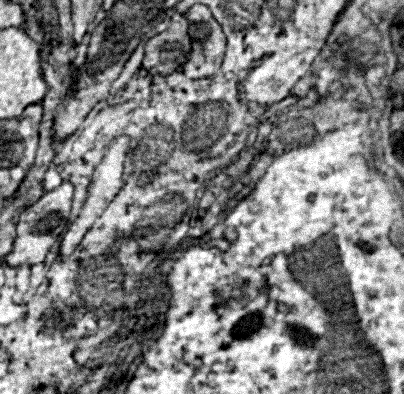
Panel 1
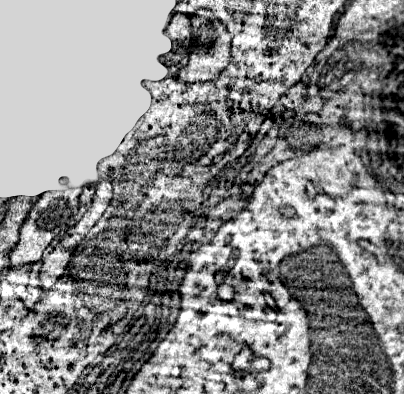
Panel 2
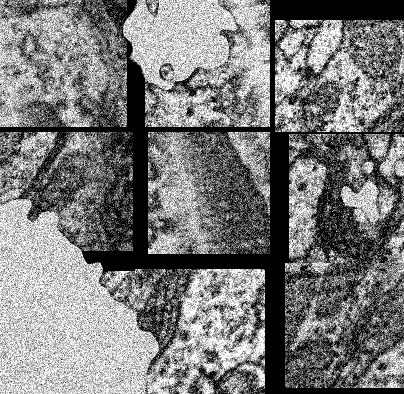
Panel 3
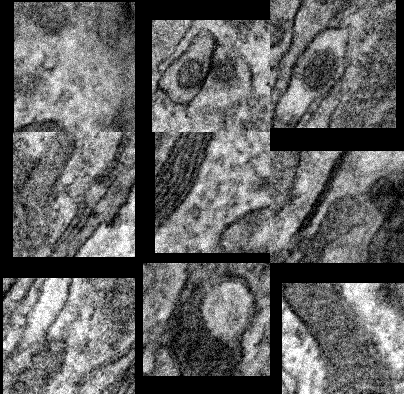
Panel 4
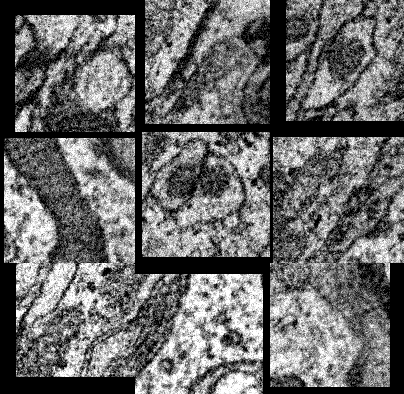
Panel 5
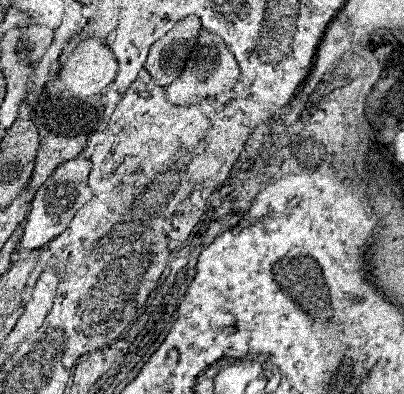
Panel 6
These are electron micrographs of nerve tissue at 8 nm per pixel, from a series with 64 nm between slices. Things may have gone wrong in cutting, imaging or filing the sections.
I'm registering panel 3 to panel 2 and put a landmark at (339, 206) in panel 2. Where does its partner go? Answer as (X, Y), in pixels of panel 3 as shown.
(60, 62)

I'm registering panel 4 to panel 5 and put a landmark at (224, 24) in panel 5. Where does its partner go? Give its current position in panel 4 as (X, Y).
(348, 183)

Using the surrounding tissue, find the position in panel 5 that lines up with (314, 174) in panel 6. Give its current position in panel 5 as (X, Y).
(299, 297)

